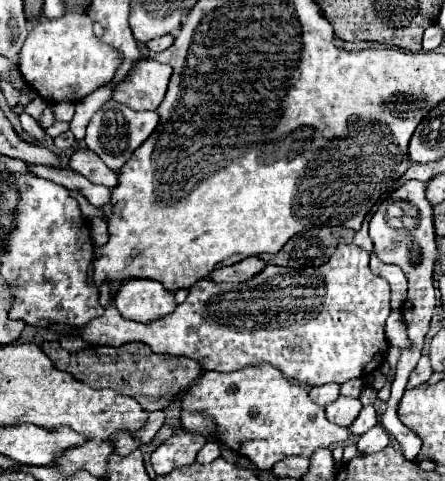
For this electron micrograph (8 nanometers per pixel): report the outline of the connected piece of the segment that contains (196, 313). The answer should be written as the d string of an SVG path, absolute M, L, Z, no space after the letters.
M341 244L331 260L319 268L293 270L267 266L263 272L241 284L217 284L203 278L191 288L187 300L179 304L173 314L151 324L125 320L115 306L107 306L103 316L83 326L81 338L85 342L105 346L143 342L155 354L193 358L203 370L233 372L243 366L269 362L287 378L293 378L303 386L319 386L329 382L345 384L351 378L365 378L373 374L385 362L389 350L385 338L385 320L391 312L389 300L389 282L369 270L369 254L355 244Z

